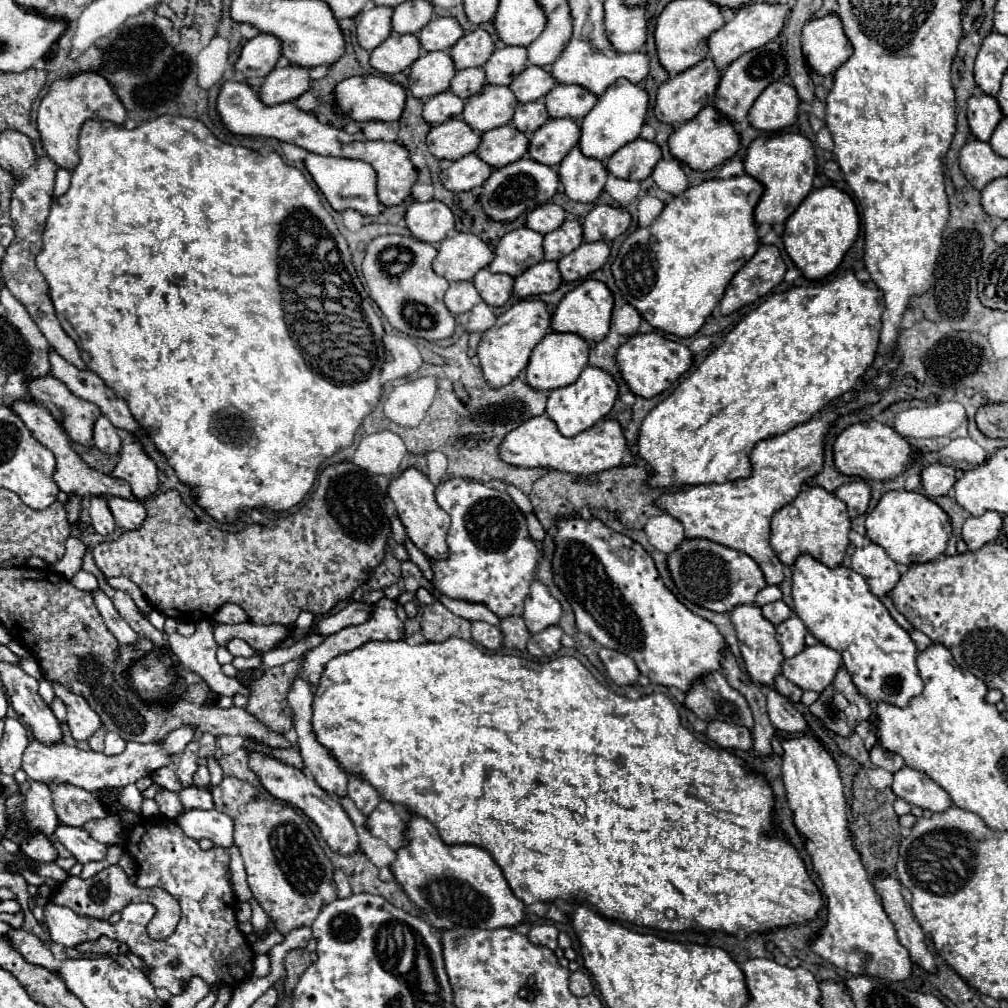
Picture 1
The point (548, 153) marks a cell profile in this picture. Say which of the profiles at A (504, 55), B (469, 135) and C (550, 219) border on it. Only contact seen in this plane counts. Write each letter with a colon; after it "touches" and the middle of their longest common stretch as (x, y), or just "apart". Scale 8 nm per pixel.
A: apart
B: apart
C: apart

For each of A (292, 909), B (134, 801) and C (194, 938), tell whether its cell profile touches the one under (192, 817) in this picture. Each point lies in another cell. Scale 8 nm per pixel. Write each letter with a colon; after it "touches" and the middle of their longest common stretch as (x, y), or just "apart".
A: touches (231, 819)
B: apart
C: touches (185, 832)

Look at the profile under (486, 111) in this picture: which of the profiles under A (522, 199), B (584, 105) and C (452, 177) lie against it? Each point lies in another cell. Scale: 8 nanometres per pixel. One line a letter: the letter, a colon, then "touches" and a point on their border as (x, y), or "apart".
A: apart
B: apart
C: apart

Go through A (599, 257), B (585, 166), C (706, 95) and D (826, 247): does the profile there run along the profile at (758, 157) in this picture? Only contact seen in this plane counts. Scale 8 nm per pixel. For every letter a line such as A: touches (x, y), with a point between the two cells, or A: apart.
A: apart
B: apart
C: apart
D: touches (798, 205)

